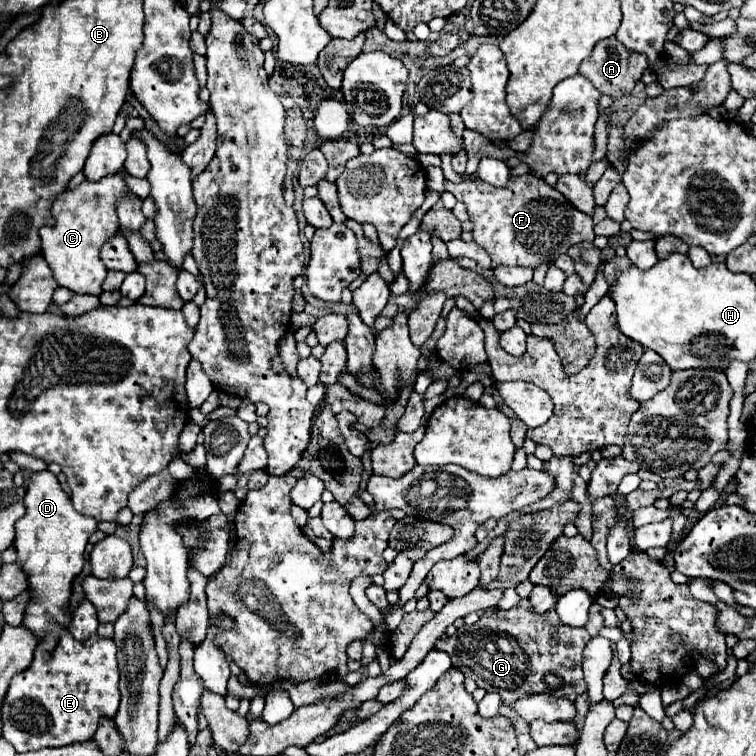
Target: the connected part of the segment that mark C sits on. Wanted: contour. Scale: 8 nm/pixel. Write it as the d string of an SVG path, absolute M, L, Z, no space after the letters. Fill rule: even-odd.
M121 173L105 177L99 183L83 181L77 189L61 193L53 203L53 227L43 227L39 231L43 241L43 257L49 263L53 277L59 287L67 287L79 295L101 295L103 281L107 275L107 267L99 259L99 249L107 237L119 231L119 219L115 211L115 203L127 193L127 185Z

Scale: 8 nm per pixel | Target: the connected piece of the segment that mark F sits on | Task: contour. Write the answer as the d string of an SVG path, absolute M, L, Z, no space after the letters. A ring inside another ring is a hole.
M523 175L509 177L507 187L491 187L483 181L445 181L445 189L463 201L473 221L473 241L491 255L491 267L501 265L543 265L553 263L557 255L579 241L593 241L593 219L579 213L569 201L543 179Z

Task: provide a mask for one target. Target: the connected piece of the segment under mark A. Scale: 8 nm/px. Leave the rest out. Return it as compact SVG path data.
M607 37L607 39L603 39L603 41L599 41L595 45L591 57L587 57L583 61L583 65L579 67L579 73L583 73L603 95L611 95L613 99L619 99L621 95L627 95L627 93L633 91L635 83L641 81L641 77L647 71L647 67L649 67L647 55L629 51L615 37Z

